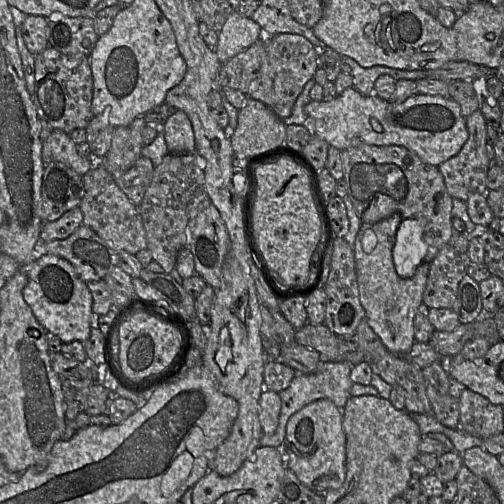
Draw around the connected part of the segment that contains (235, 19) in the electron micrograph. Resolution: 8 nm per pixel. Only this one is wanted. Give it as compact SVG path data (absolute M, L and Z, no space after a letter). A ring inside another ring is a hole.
M233 12L218 33L215 52L220 63L225 64L263 36L262 28L252 18Z

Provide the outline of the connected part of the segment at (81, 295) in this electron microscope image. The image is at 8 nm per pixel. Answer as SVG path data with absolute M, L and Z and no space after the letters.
M45 254L24 266L27 275L27 285L23 289L23 297L30 306L37 321L50 333L57 335L63 343L72 341L85 342L91 334L93 298L87 283L76 273L74 266L64 258Z

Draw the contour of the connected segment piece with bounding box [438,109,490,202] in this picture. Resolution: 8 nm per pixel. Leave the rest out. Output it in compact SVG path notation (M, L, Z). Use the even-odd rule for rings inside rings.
M480 109L466 117L466 127L469 133L467 141L457 155L438 166L444 178L446 189L452 198L466 202L473 193L483 195L489 191L487 188L487 174L490 168L490 160L486 153L487 123Z

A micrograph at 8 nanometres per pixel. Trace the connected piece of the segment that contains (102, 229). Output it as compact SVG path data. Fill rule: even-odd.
M95 164L82 176L84 196L79 208L83 213L83 225L94 230L116 252L137 254L147 249L146 231L138 206L130 201L116 184L112 175L101 165Z

